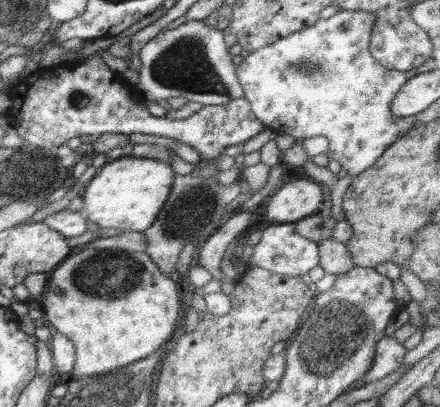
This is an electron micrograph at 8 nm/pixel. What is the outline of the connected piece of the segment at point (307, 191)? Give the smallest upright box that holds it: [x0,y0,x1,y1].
[264,178,322,223]

